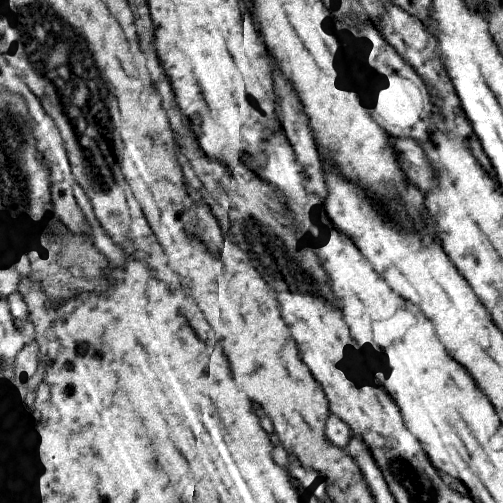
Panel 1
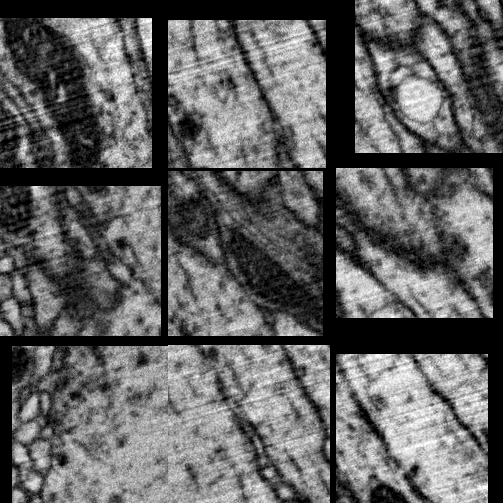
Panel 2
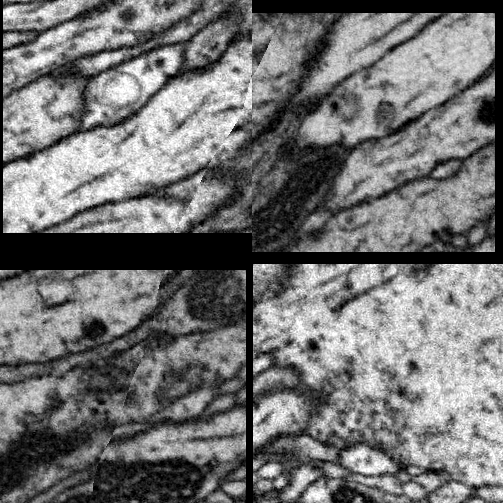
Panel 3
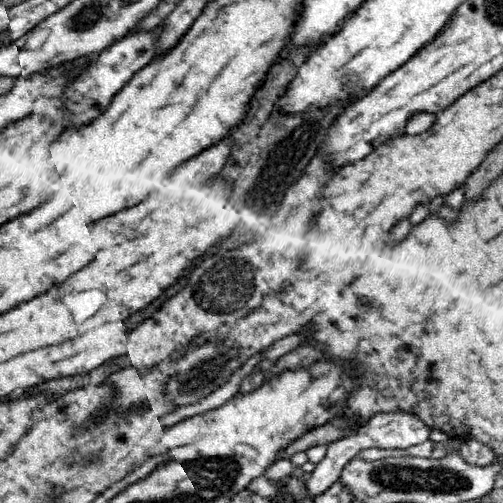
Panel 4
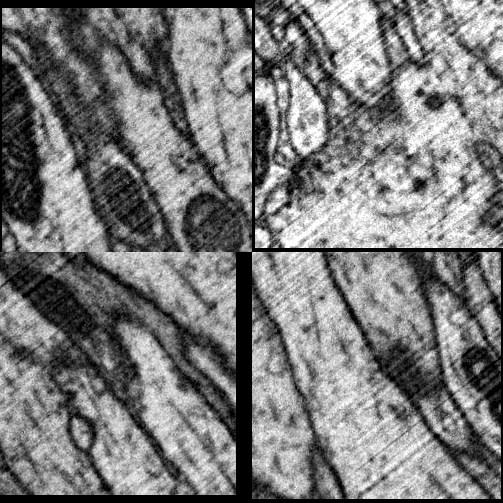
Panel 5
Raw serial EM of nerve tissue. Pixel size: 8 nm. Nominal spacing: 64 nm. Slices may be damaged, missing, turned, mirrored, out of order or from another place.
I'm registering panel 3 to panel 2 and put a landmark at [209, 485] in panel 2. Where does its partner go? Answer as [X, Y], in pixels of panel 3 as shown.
[480, 298]

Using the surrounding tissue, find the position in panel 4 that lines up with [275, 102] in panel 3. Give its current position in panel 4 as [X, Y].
[242, 84]

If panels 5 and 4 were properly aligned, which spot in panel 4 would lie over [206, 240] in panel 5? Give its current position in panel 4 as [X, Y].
[239, 288]

